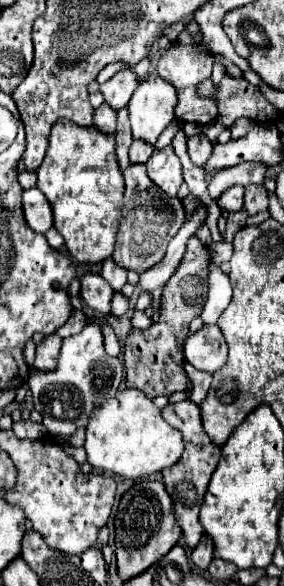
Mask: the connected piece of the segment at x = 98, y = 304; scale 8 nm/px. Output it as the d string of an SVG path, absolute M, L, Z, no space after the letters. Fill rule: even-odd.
M84 274L80 278L82 284L82 298L84 302L98 314L106 316L110 312L110 302L112 302L112 294L114 290L110 288L110 284L106 284L106 280L102 280L100 274Z

